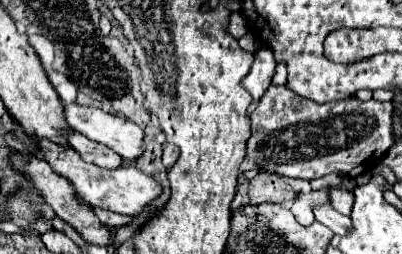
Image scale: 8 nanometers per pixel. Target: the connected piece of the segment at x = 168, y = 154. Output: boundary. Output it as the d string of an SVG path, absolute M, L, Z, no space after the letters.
M165 143L165 147L163 147L163 165L167 169L173 167L175 161L177 161L177 157L179 157L179 147L173 145L173 143Z

